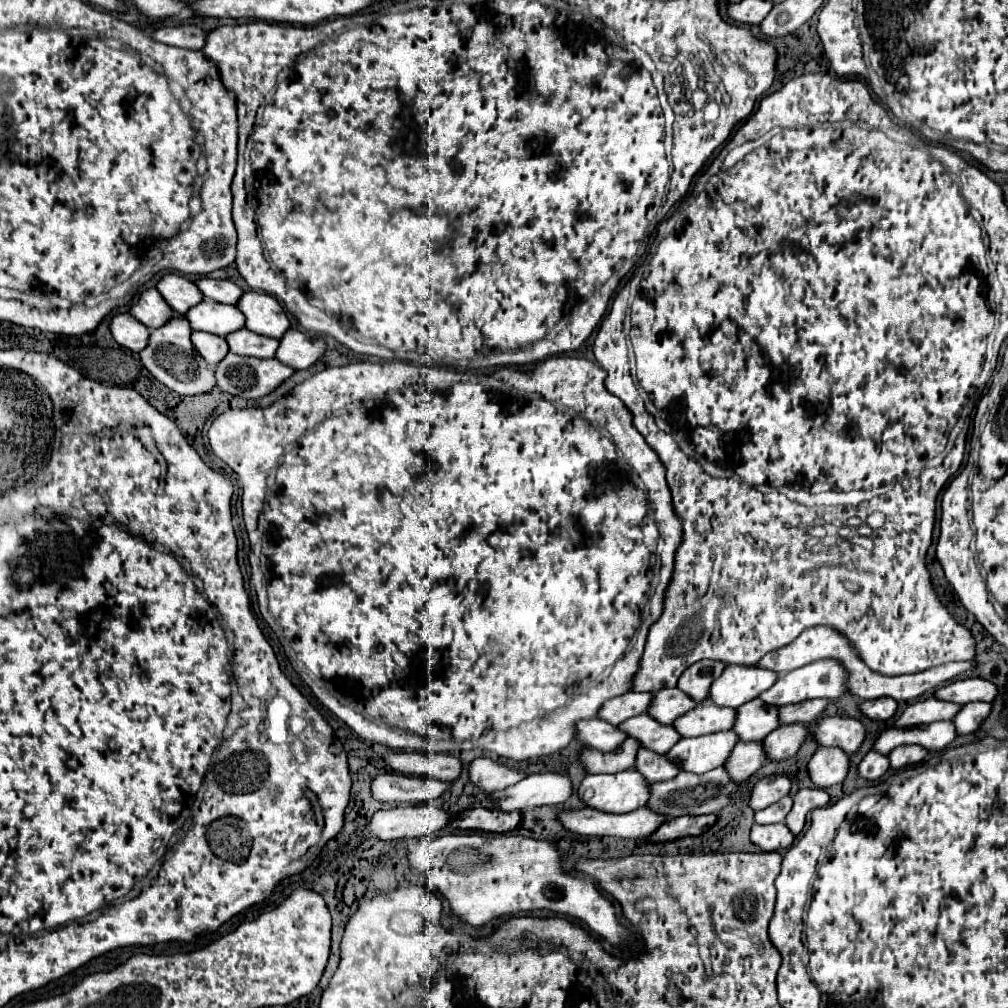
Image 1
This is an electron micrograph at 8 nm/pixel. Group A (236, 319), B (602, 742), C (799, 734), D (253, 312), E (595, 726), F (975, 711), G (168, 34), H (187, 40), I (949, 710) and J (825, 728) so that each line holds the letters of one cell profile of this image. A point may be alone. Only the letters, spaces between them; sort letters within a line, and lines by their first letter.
A
B E
C
D
F
G H
I
J

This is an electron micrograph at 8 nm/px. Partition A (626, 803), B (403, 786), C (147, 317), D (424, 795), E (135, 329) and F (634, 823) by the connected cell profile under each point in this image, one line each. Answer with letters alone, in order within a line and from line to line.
A
B D
C
E
F

